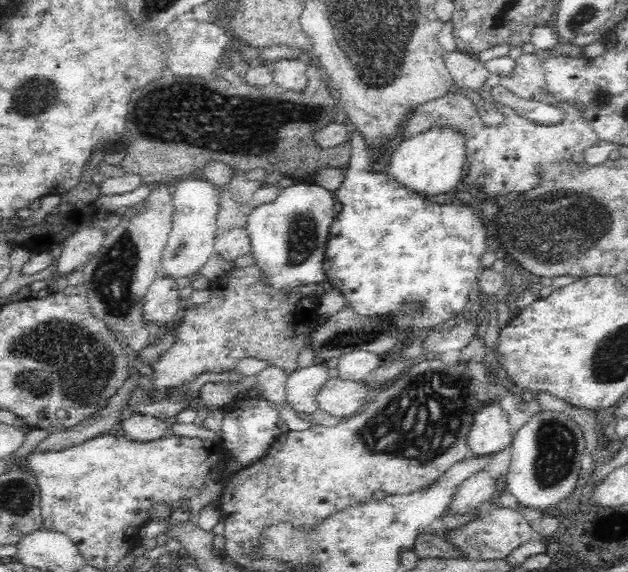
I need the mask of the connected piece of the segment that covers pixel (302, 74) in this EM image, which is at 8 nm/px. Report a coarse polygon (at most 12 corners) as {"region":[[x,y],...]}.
{"region":[[303,57],[266,63],[273,82],[295,94],[308,85]]}

